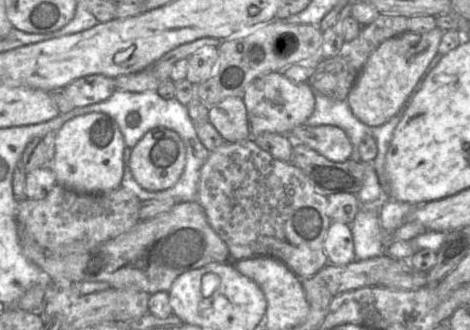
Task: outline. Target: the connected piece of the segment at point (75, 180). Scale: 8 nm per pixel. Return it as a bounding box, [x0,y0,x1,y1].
[48,112,125,193]

